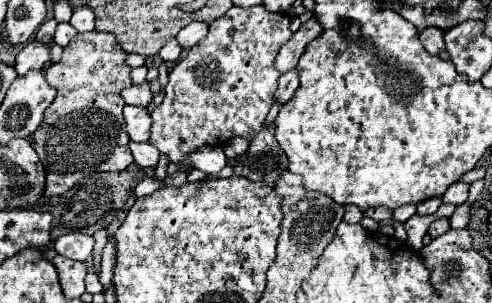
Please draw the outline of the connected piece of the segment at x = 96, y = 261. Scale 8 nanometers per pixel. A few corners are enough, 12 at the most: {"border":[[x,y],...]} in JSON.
{"border":[[107,228],[96,231],[92,252],[93,267],[98,275],[102,251],[107,242]]}

